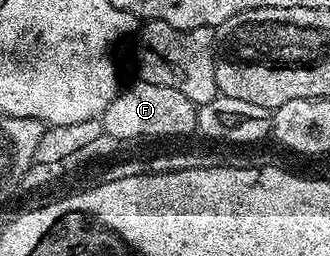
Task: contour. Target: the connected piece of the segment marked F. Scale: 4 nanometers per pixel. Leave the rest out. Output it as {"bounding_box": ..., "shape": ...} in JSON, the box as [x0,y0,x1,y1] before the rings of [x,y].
{"bounding_box":[101,80,198,138],"shape":[[[141,80],[135,86],[119,89],[118,95],[108,104],[101,116],[102,129],[114,138],[174,138],[177,134],[194,134],[198,129],[198,107],[176,92],[176,88],[164,88],[160,84],[148,84]]]}

